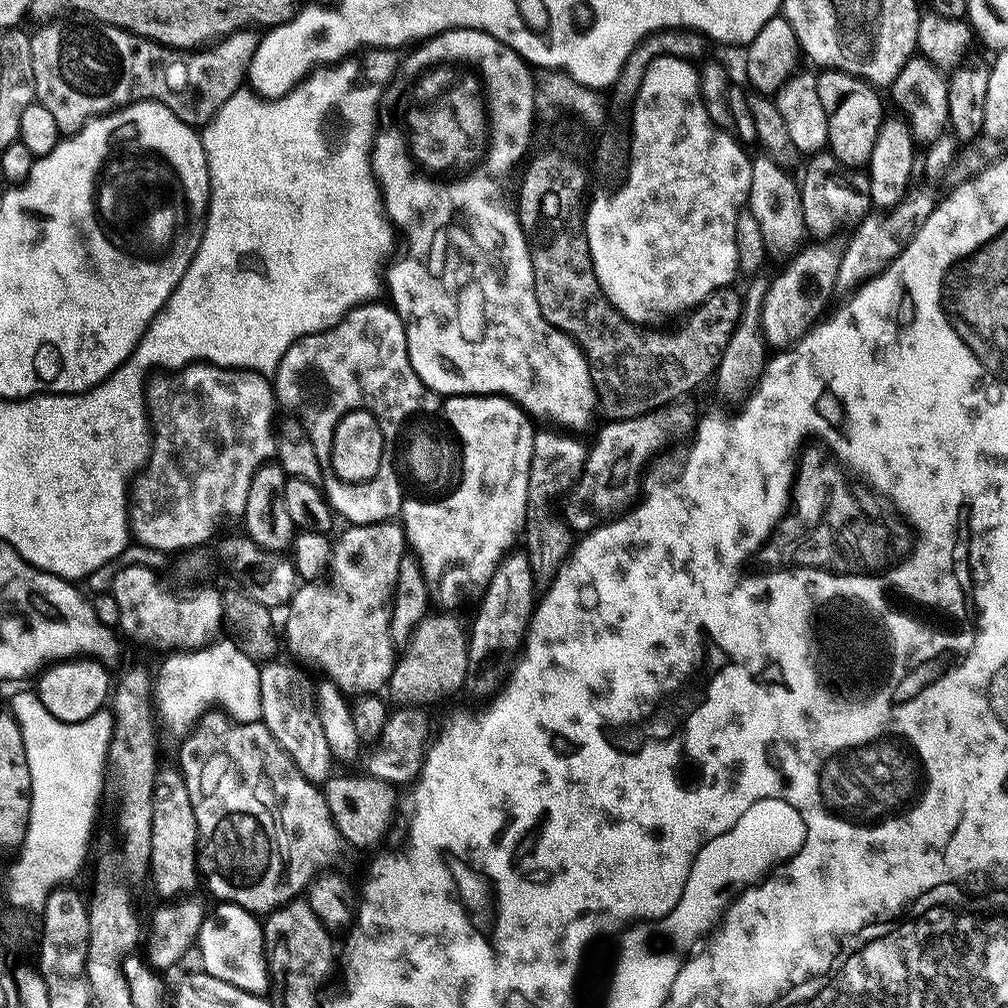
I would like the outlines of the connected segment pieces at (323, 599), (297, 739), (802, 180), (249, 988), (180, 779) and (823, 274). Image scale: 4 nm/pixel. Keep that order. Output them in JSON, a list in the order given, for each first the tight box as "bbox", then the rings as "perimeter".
[{"bbox":[282,520,406,694],"perimeter":[[[384,520],[381,524],[354,524],[345,527],[345,529],[345,532],[342,533],[340,537],[335,537],[332,545],[332,559],[328,561],[326,575],[319,580],[301,583],[299,587],[293,591],[292,599],[289,600],[286,605],[288,621],[285,622],[284,628],[282,624],[282,636],[285,641],[288,639],[288,648],[297,656],[297,658],[295,657],[297,661],[306,660],[308,663],[321,668],[321,670],[324,671],[323,675],[327,677],[327,679],[334,681],[345,694],[376,694],[380,692],[379,688],[383,689],[385,685],[387,685],[398,659],[398,648],[392,638],[390,622],[393,596],[398,586],[398,568],[406,553],[404,526],[399,522]]]},{"bbox":[259,662,334,786],"perimeter":[[[264,662],[259,665],[260,669],[260,701],[262,702],[262,710],[260,711],[260,720],[270,730],[270,734],[274,734],[274,738],[278,738],[278,742],[282,746],[282,750],[286,750],[286,754],[290,754],[290,758],[294,762],[294,766],[298,766],[298,770],[302,770],[302,774],[311,784],[320,786],[329,776],[333,775],[334,757],[330,746],[326,746],[326,734],[322,730],[322,722],[318,722],[318,710],[316,709],[316,694],[314,691],[313,681],[308,681],[298,669],[297,665],[278,664],[279,662]]]},{"bbox":[799,150,873,238],"perimeter":[[[830,150],[811,153],[807,157],[804,177],[799,177],[802,218],[807,235],[812,238],[828,238],[839,228],[847,229],[873,211],[870,182],[867,171],[846,166]]]},{"bbox":[198,902,270,996],"perimeter":[[[220,902],[215,905],[217,908],[207,913],[205,915],[204,921],[202,922],[202,930],[200,931],[200,938],[198,941],[198,952],[200,948],[200,960],[202,963],[203,971],[210,973],[214,978],[222,978],[222,982],[230,982],[230,986],[238,986],[238,990],[246,990],[250,994],[255,996],[264,996],[265,993],[269,991],[270,981],[268,978],[268,956],[264,950],[264,930],[261,924],[261,921],[257,919],[253,913],[248,912],[242,906],[237,904],[230,904],[227,902]]]},{"bbox":[150,767,200,898],"perimeter":[[[161,767],[156,774],[156,789],[152,795],[152,837],[150,838],[150,868],[156,871],[156,888],[164,898],[180,898],[196,884],[198,880],[198,845],[200,831],[194,818],[194,806],[190,806],[190,790],[184,781],[184,773],[179,767]]]},{"bbox":[761,242,841,349],"perimeter":[[[812,242],[812,245],[801,247],[789,259],[793,260],[771,279],[761,318],[764,339],[773,349],[791,348],[825,315],[824,307],[831,302],[832,292],[837,291],[841,253],[839,247],[828,243],[832,242]]]}]

